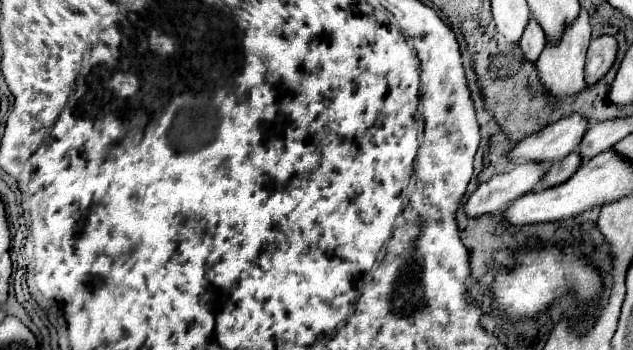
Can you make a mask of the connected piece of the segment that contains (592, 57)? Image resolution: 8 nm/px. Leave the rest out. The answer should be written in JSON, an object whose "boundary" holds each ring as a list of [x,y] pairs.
{"boundary":[[[612,36],[594,38],[590,42],[586,56],[586,84],[598,82],[614,64],[614,58],[616,58],[616,38]]]}

